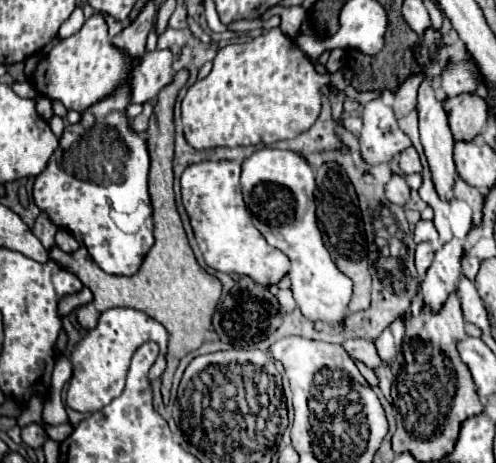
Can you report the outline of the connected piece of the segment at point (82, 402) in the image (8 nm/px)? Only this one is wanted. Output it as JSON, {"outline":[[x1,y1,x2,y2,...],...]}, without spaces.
{"outline":[[132,308,106,310,100,316,98,326,94,330,90,330,78,342,76,350,70,356,74,374,70,378,70,388,68,388,68,396,66,396,68,406,78,412,98,412,104,406,108,406,114,398,118,398,124,390,124,380,126,380,128,366,130,366,130,358,144,342,156,342,160,346,158,360,150,372,150,378,156,380,162,376,162,372,166,368,166,342,168,342,166,328,140,310,132,310]]}

